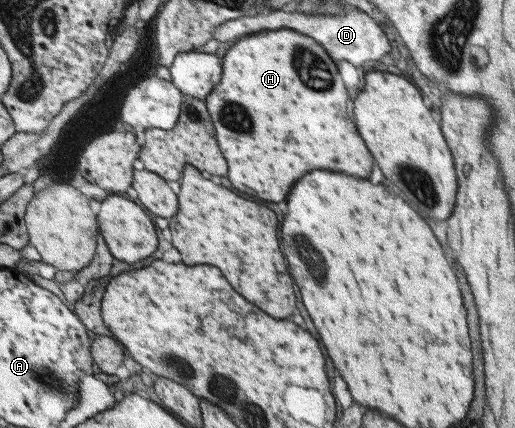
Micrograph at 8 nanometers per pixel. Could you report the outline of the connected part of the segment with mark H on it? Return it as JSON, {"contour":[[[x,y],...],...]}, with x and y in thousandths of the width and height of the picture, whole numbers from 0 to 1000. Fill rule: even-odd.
{"contour":[[[557,65],[511,70],[466,89],[464,100],[452,105],[435,133],[433,189],[402,224],[400,241],[402,250],[410,255],[410,269],[414,269],[414,283],[421,297],[425,339],[445,376],[445,418],[452,423],[452,432],[460,442],[480,446],[491,460],[546,474],[557,465],[569,432],[604,395],[662,400],[662,404],[674,404],[682,414],[701,414],[701,418],[717,414],[724,376],[720,376],[720,362],[713,357],[701,320],[693,315],[682,278],[674,273],[674,250],[670,250],[674,213],[650,166],[650,152],[639,143],[635,124],[604,86],[592,86],[577,72]],[[584,114],[604,119],[604,124],[588,121],[586,154],[616,152],[612,143],[612,133],[616,133],[623,147],[631,147],[643,178],[631,164],[606,159],[598,164],[604,182],[590,189],[590,166],[577,161],[577,129],[584,124]]]}

